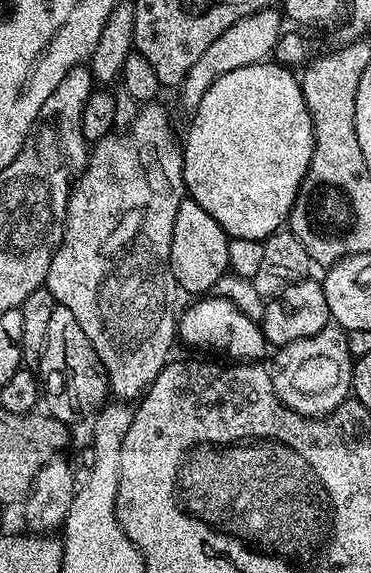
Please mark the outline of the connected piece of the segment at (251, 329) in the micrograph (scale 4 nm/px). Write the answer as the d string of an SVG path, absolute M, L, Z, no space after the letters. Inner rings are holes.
M210 294L205 298L198 298L190 309L181 313L177 339L194 348L215 348L223 352L223 357L234 362L258 362L268 351L266 336L262 332L261 323L246 317L240 309L229 299L222 299L219 295Z

